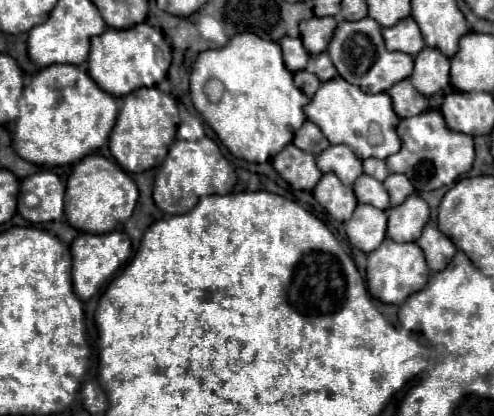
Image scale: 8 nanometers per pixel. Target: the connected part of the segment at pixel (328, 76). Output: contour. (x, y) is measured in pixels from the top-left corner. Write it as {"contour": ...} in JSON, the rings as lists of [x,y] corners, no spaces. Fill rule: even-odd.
{"contour":[[[322,52],[318,56],[310,56],[306,70],[312,72],[312,74],[316,74],[320,78],[320,82],[328,82],[328,80],[332,80],[332,78],[338,76],[338,72],[332,66],[332,60],[328,58],[326,52]]]}

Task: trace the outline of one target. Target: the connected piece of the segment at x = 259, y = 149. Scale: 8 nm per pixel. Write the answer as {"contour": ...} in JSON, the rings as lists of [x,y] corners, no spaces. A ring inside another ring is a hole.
{"contour":[[[250,32],[236,34],[224,48],[206,50],[198,56],[190,74],[190,96],[194,108],[216,132],[220,142],[236,158],[248,162],[266,162],[290,144],[294,132],[306,120],[304,106],[310,102],[310,98],[294,86],[292,72],[284,66],[280,46]],[[212,78],[224,84],[220,102],[210,102],[204,92],[206,82]]]}

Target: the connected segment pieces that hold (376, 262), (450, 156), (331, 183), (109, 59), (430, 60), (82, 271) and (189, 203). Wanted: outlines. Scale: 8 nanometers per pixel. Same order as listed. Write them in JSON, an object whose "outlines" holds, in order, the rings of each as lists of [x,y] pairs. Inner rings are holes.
{"outlines":[[[[386,238],[380,248],[368,254],[368,268],[366,268],[366,282],[368,282],[368,292],[378,298],[384,304],[402,304],[410,294],[422,290],[428,282],[430,270],[426,266],[424,254],[418,244],[408,242],[408,244],[398,244]]],[[[426,110],[424,114],[404,118],[398,126],[398,136],[402,140],[402,148],[386,160],[388,170],[406,174],[418,192],[448,186],[472,168],[475,159],[474,138],[468,134],[450,132],[442,114],[436,110]]],[[[332,172],[322,176],[322,180],[316,184],[312,194],[314,194],[316,202],[320,206],[324,206],[328,210],[328,214],[332,218],[336,218],[338,222],[346,222],[358,204],[352,188],[344,186]]],[[[142,22],[126,30],[108,28],[102,36],[92,38],[88,74],[104,92],[112,96],[126,96],[140,86],[158,86],[166,78],[170,62],[172,50],[168,48],[166,36],[158,28]]],[[[424,48],[414,58],[414,72],[410,82],[424,96],[442,92],[450,84],[450,60],[436,48]]],[[[108,232],[108,234],[78,234],[72,242],[72,280],[74,292],[78,298],[88,300],[98,290],[102,290],[112,276],[130,260],[132,244],[128,234],[124,232]]],[[[200,138],[194,142],[174,140],[170,152],[162,166],[155,170],[153,199],[166,214],[184,214],[196,206],[198,198],[206,194],[228,194],[236,184],[236,172],[222,154],[220,146],[210,138]]]]}

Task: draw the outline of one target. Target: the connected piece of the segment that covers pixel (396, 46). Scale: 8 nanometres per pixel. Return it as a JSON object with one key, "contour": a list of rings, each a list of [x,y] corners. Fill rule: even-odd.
{"contour":[[[404,18],[396,26],[382,28],[382,36],[388,50],[398,50],[410,56],[416,56],[424,48],[424,40],[420,28],[416,26],[414,18]]]}

